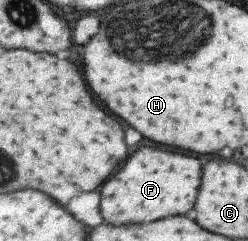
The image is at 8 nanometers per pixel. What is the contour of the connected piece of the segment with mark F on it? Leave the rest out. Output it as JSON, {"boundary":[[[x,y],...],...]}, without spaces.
{"boundary":[[[145,146],[135,152],[124,168],[103,185],[101,209],[107,222],[151,222],[157,218],[185,214],[198,198],[201,164],[197,158],[169,152],[159,146]]]}

